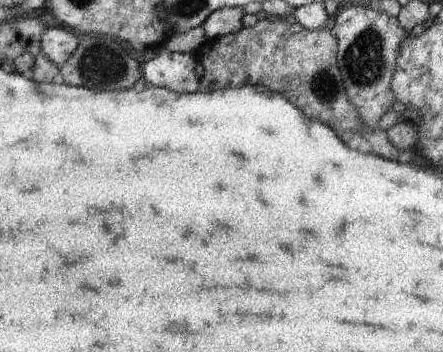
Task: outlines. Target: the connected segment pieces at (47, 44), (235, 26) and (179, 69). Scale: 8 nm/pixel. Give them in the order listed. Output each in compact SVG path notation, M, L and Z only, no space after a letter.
M46 27L42 40L40 40L41 52L48 59L64 66L66 60L72 56L72 52L78 48L79 38L66 28Z
M224 7L209 14L201 25L204 28L208 42L213 42L240 30L244 26L242 24L243 16L242 8L238 7Z
M164 51L142 66L146 84L178 93L196 93L199 78L194 72L198 54L192 52Z

